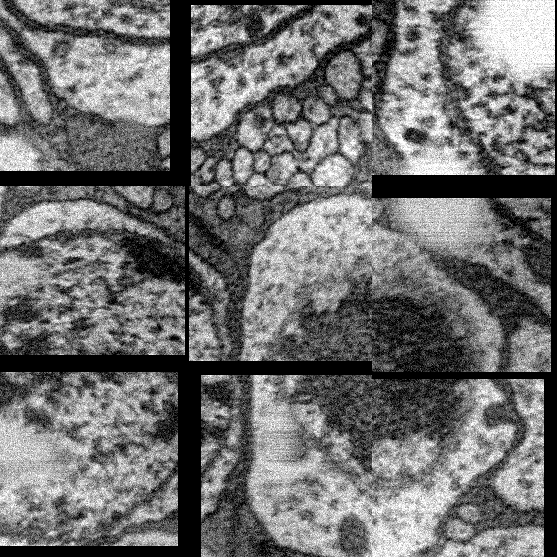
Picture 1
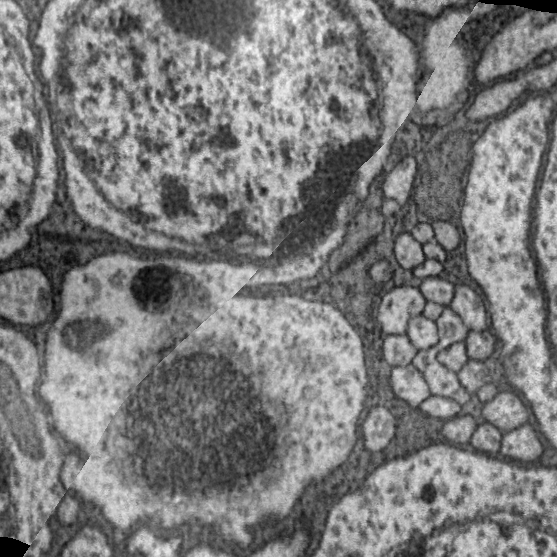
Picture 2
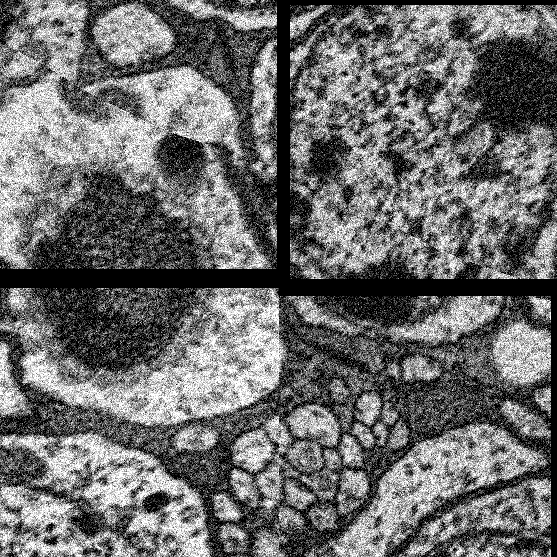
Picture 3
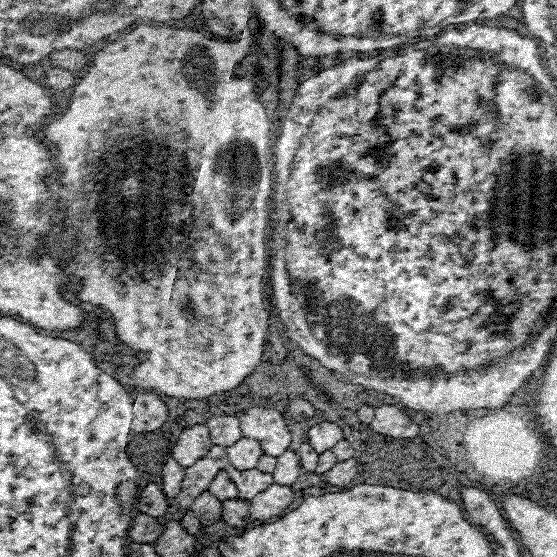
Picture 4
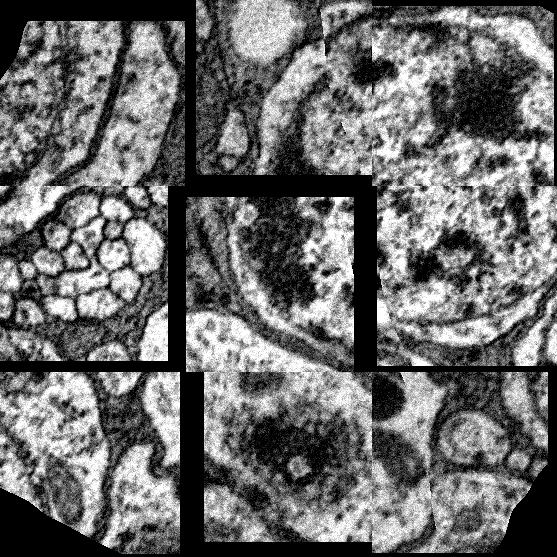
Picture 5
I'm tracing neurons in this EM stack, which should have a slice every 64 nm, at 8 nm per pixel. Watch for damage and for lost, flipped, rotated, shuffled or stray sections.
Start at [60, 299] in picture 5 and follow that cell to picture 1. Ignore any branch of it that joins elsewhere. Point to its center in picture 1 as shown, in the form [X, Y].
[351, 146]

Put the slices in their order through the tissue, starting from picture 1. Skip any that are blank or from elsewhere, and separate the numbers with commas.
1, 3, 2, 4, 5

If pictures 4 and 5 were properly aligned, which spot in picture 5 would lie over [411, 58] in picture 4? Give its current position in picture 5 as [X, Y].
[556, 258]

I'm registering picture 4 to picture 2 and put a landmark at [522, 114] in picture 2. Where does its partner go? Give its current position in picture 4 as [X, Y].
[469, 538]

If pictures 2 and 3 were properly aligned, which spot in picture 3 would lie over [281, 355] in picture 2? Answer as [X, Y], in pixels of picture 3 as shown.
[216, 319]

